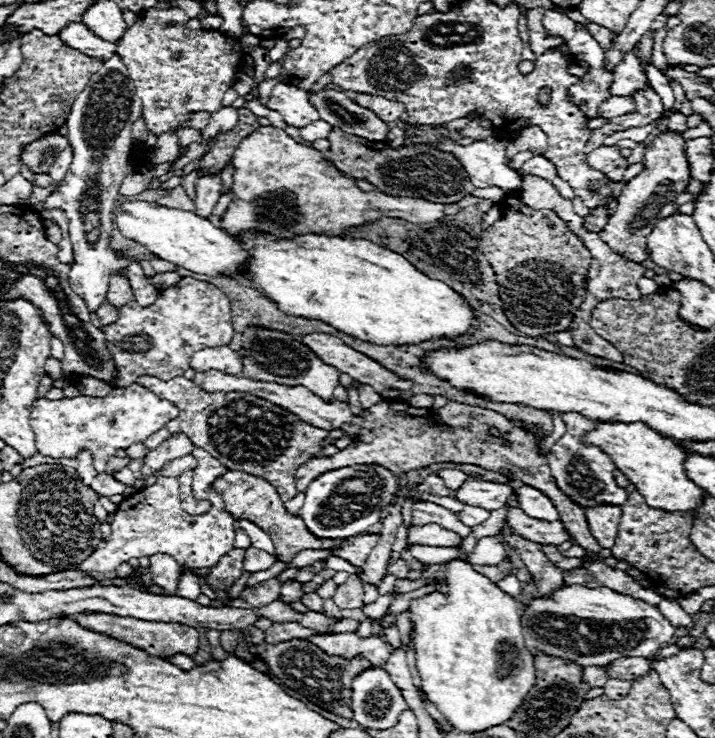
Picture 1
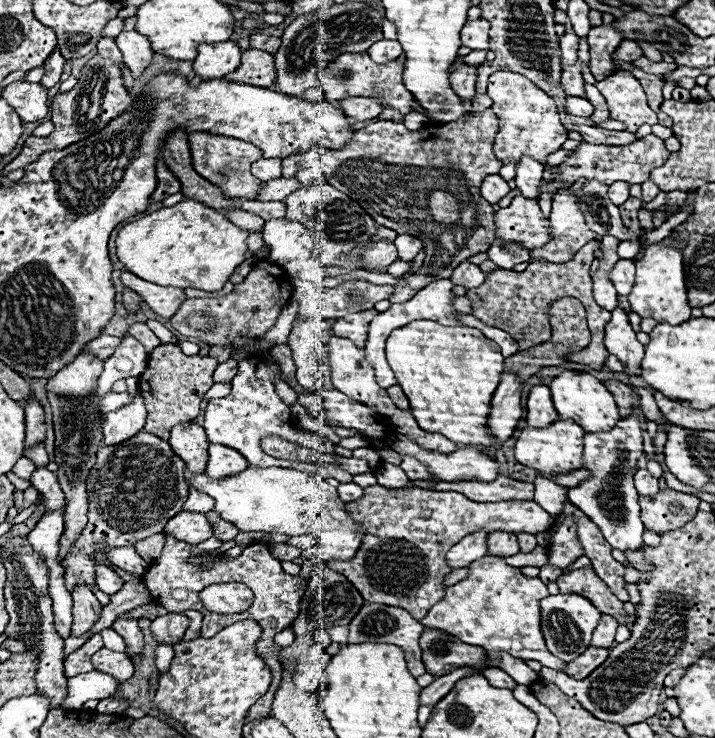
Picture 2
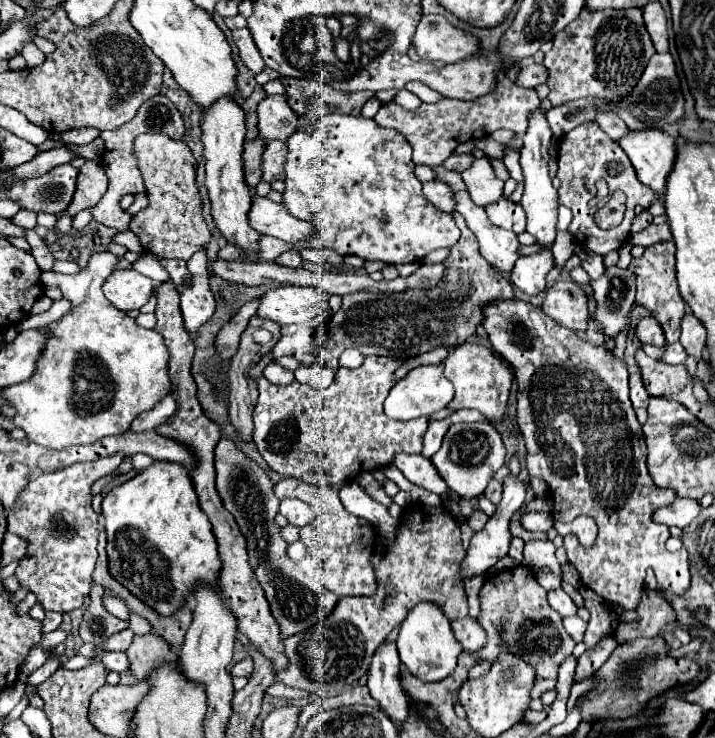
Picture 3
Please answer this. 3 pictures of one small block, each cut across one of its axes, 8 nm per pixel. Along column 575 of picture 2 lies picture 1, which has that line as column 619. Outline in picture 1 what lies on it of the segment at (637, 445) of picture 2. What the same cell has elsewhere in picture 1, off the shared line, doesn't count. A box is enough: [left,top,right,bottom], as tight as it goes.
[548,412,628,508]

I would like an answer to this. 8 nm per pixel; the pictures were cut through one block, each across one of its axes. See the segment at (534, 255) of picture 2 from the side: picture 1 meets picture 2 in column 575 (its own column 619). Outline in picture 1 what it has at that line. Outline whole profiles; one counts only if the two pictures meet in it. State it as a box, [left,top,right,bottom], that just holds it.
[598,130,692,262]

